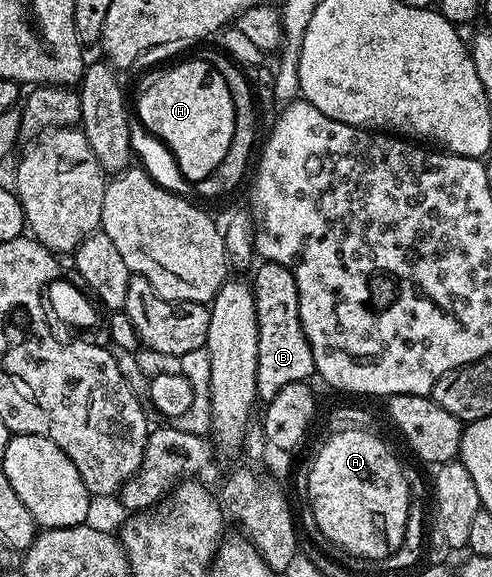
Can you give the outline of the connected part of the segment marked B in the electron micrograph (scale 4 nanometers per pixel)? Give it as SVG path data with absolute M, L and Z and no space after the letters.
M262 261L253 273L252 288L258 316L256 387L258 401L265 403L280 395L288 383L309 382L315 376L314 360L312 347L300 323L300 295L296 291L296 279L292 279L292 271L275 261Z

